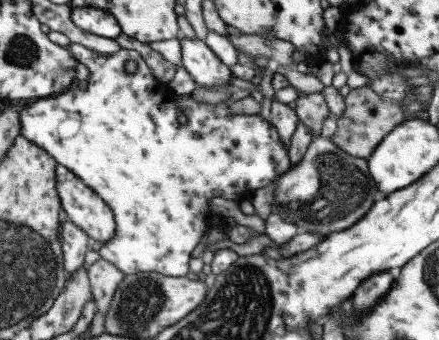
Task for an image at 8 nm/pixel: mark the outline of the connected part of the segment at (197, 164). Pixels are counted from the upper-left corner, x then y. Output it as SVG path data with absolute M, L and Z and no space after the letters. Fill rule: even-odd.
M72 42L67 48L74 54L74 58L78 60L78 63L82 63L88 68L88 88L81 90L77 86L73 86L58 96L40 99L31 106L24 106L20 114L20 136L24 136L29 142L34 142L40 149L46 150L47 154L56 159L57 164L62 164L62 166L72 171L86 186L92 188L112 210L116 223L116 232L99 249L99 254L102 258L116 265L120 271L124 271L125 275L157 272L169 277L185 276L189 271L190 259L193 258L192 252L200 244L200 240L208 235L214 227L221 227L225 231L227 230L222 222L223 218L210 208L210 200L220 196L220 198L226 200L239 202L244 197L238 196L246 195L245 198L249 198L253 190L269 185L292 166L290 156L288 156L288 148L282 145L274 126L265 121L260 114L254 116L232 114L228 104L200 104L190 95L176 96L168 85L160 83L154 77L152 70L148 68L142 56L135 50L121 48L116 54L100 54L100 52L94 52L94 50L90 50L90 48L82 46L82 44ZM128 60L134 60L138 65L138 70L134 74L128 74L125 70ZM182 112L188 118L185 125L178 122L178 116Z

